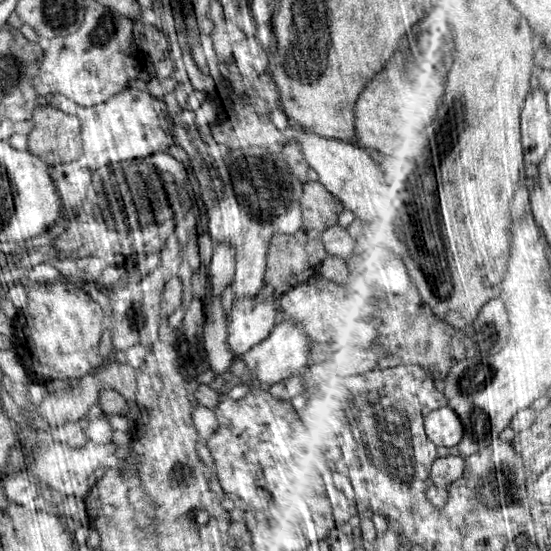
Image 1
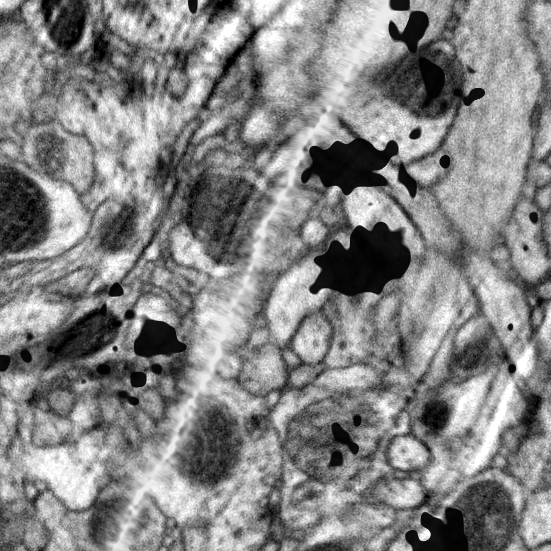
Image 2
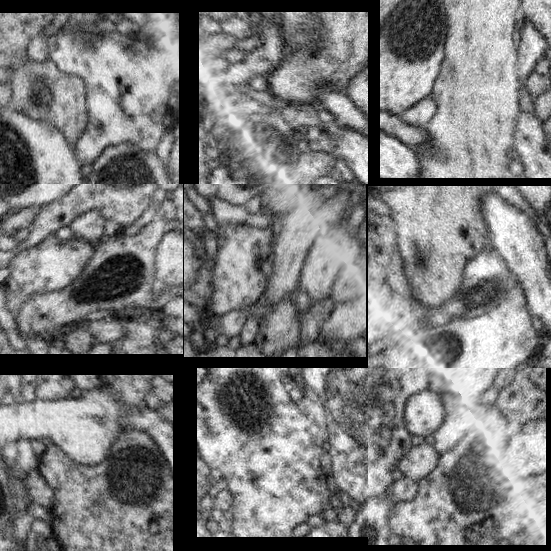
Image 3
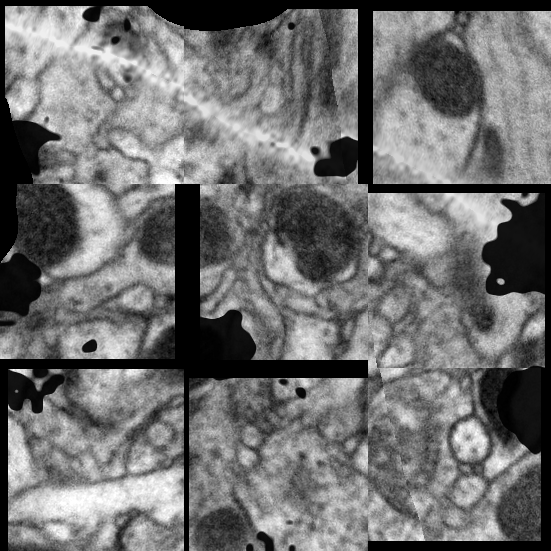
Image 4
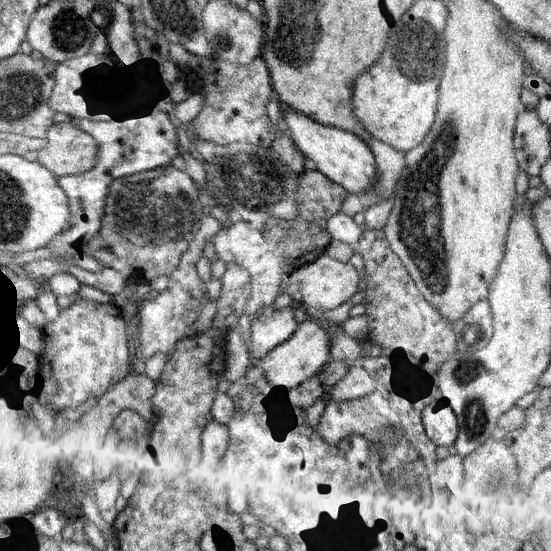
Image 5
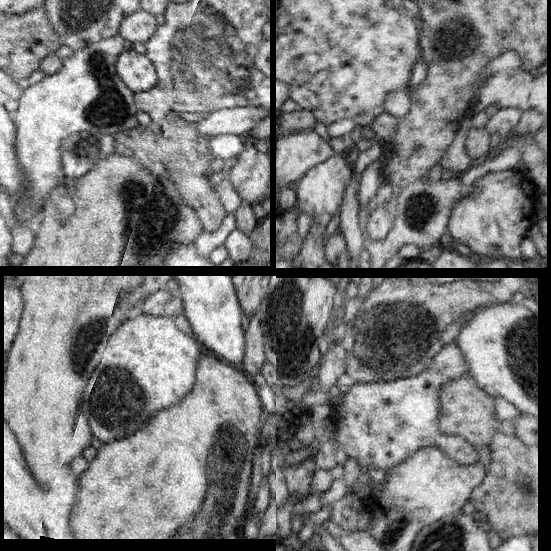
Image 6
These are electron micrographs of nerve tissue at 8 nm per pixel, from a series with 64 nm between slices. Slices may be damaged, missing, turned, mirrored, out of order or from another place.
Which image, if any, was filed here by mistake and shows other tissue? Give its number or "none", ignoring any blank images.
none

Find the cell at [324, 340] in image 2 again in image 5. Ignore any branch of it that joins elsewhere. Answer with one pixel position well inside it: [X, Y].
[326, 283]

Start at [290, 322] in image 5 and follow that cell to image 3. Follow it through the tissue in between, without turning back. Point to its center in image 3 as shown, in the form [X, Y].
[238, 276]

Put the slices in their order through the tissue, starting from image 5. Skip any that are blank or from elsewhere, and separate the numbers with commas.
5, 1, 6, 4, 3, 2

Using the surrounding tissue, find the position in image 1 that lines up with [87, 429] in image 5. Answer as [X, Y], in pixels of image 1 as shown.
[68, 404]

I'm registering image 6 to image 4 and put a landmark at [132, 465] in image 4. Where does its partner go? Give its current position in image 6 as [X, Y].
[511, 121]

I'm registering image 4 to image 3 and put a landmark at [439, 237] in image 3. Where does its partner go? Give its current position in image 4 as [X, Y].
[503, 301]

